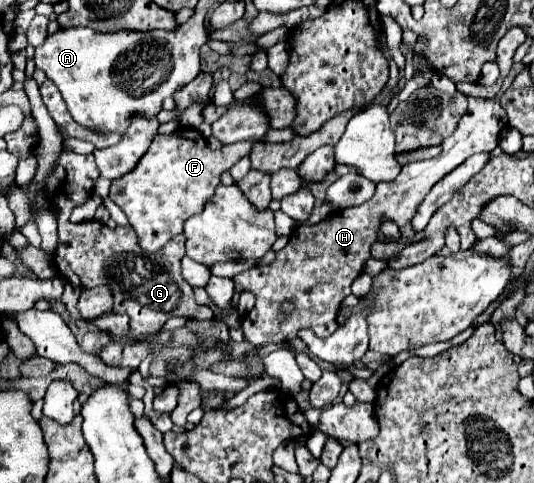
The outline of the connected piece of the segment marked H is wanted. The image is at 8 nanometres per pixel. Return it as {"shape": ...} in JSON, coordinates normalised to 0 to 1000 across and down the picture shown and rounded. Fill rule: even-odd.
{"shape":[[[876,201],[876,230],[873,238],[861,246],[858,267],[835,284],[828,292],[828,317],[813,329],[801,333],[775,333],[768,342],[757,342],[749,362],[738,375],[727,379],[708,379],[704,400],[693,416],[685,416],[674,429],[655,429],[655,433],[640,433],[633,441],[622,441],[618,453],[607,453],[592,466],[562,466],[551,474],[551,482],[543,487],[539,507],[517,524],[513,540],[502,549],[487,549],[476,553],[468,561],[449,565],[446,573],[438,573],[438,586],[449,586],[461,602],[472,602],[479,611],[479,636],[472,640],[472,714],[494,714],[498,710],[498,689],[506,689],[506,702],[513,710],[536,710],[543,702],[554,698],[558,681],[584,681],[599,702],[618,698],[629,681],[629,652],[637,640],[637,627],[644,615],[655,611],[655,590],[659,582],[682,561],[685,540],[693,536],[693,511],[704,499],[704,478],[712,474],[712,449],[727,445],[734,458],[745,462],[745,470],[757,470],[760,462],[772,458],[787,416],[798,408],[798,400],[846,350],[854,350],[858,342],[865,342],[880,321],[888,317],[903,317],[903,313],[921,313],[933,300],[933,288],[940,280],[940,271],[951,259],[951,242],[948,230],[940,226],[940,217],[933,213],[933,205],[888,205]],[[532,623],[547,623],[551,627],[551,644],[532,648],[524,644],[524,631]]]}

